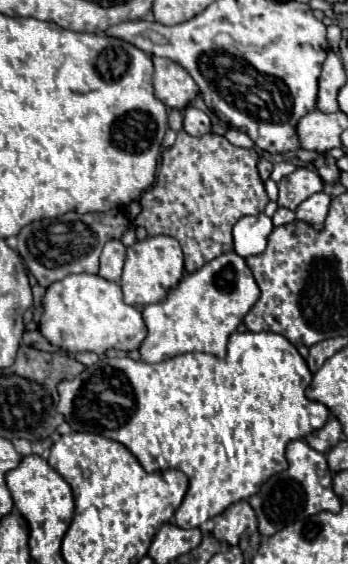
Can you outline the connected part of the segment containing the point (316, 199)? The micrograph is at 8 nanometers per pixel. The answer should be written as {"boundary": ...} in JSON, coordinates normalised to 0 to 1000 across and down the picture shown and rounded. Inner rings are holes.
{"boundary":[[[905,342],[894,346],[882,356],[871,356],[848,381],[859,392],[876,392],[876,395],[894,395],[899,402],[922,406],[934,399],[934,385],[945,378],[945,363],[951,363],[951,349],[940,342]]]}

